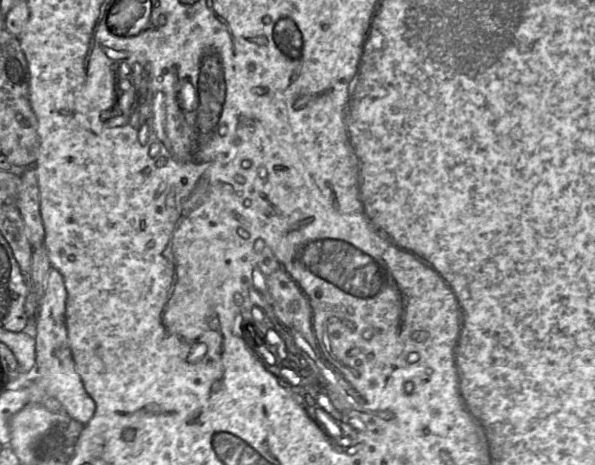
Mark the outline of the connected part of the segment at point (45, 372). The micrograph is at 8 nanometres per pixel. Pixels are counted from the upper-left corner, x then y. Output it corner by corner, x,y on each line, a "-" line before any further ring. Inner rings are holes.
51,266
45,282
45,293
36,322
35,370
31,377
48,395
57,399
66,413
86,425
95,413
95,403
86,392
80,375
75,369
66,326
67,290
62,274

